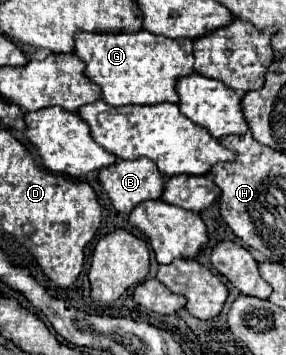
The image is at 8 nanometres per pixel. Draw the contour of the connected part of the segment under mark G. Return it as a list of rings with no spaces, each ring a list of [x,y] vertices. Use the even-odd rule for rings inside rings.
[[[146,29],[136,33],[86,33],[78,31],[74,35],[74,55],[78,55],[86,63],[86,79],[100,85],[102,101],[108,105],[154,105],[154,103],[178,103],[178,95],[174,91],[174,83],[178,77],[194,73],[194,55],[192,55],[192,39],[170,39],[162,35],[152,35]]]

